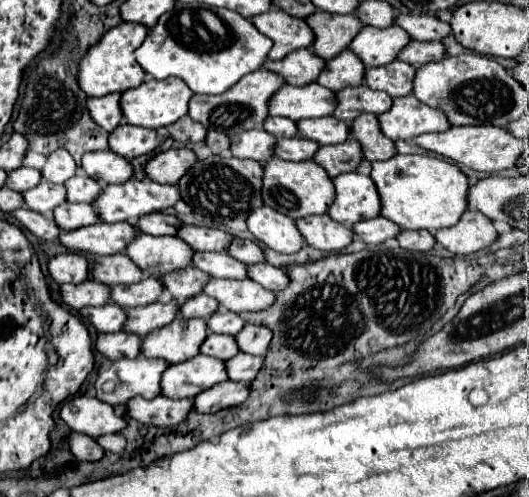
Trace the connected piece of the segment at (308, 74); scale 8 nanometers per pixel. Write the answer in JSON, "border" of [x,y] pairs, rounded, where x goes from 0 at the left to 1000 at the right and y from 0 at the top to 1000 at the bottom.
{"border":[[[578,97],[578,101],[552,105],[548,113],[541,113],[541,121],[529,121],[529,125],[507,121],[499,133],[537,153],[537,161],[548,173],[578,173],[586,165],[597,165],[616,125],[594,105],[586,105],[586,97]]]}

